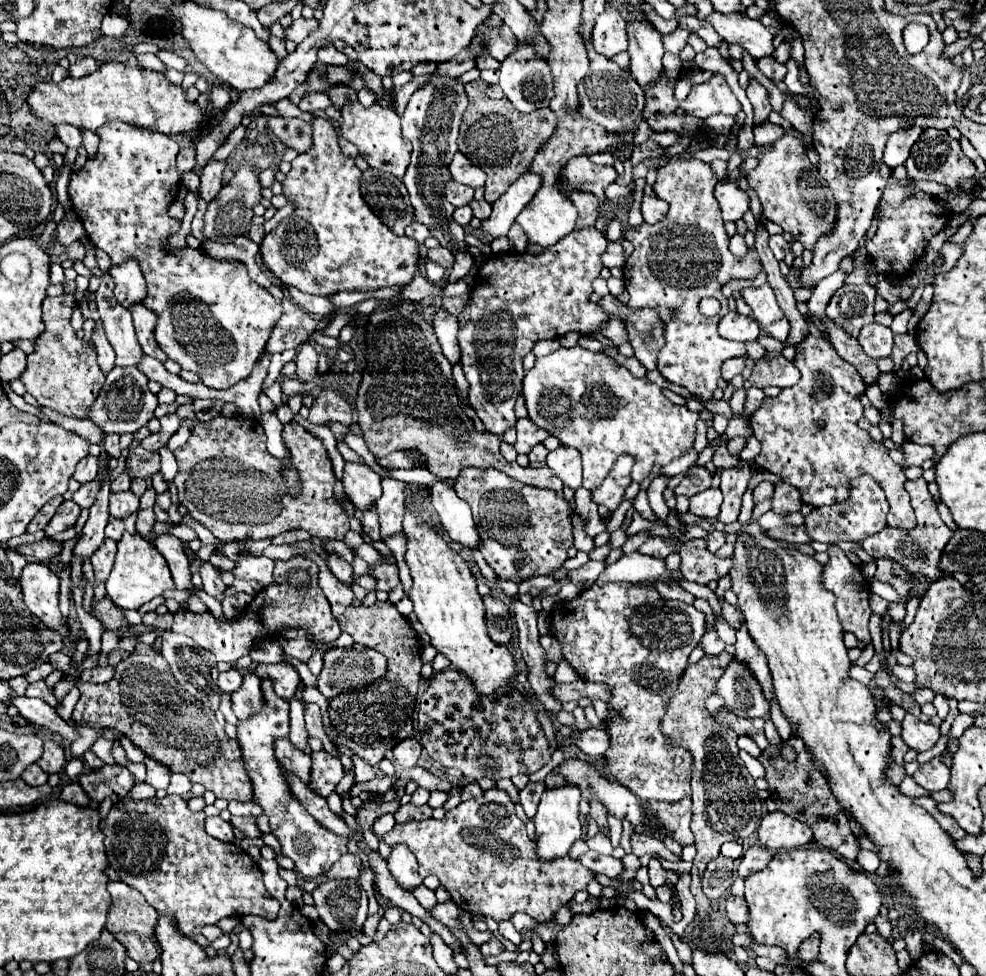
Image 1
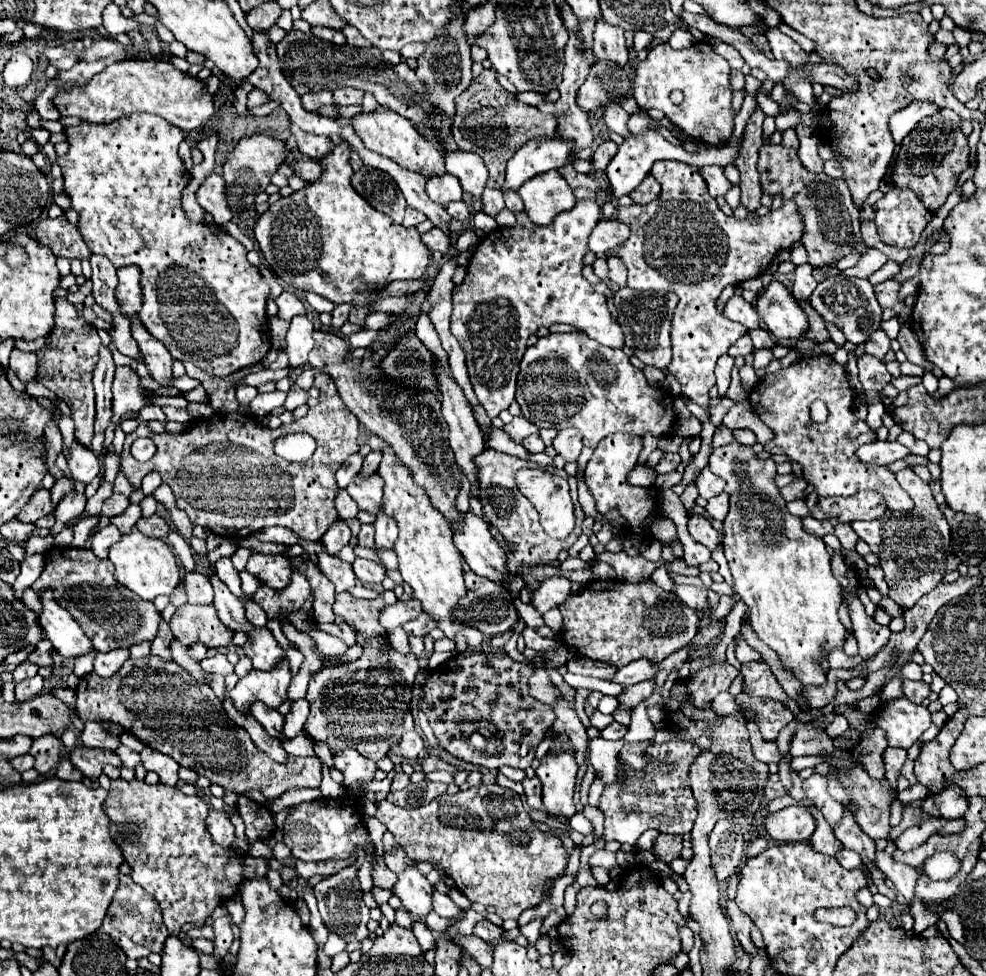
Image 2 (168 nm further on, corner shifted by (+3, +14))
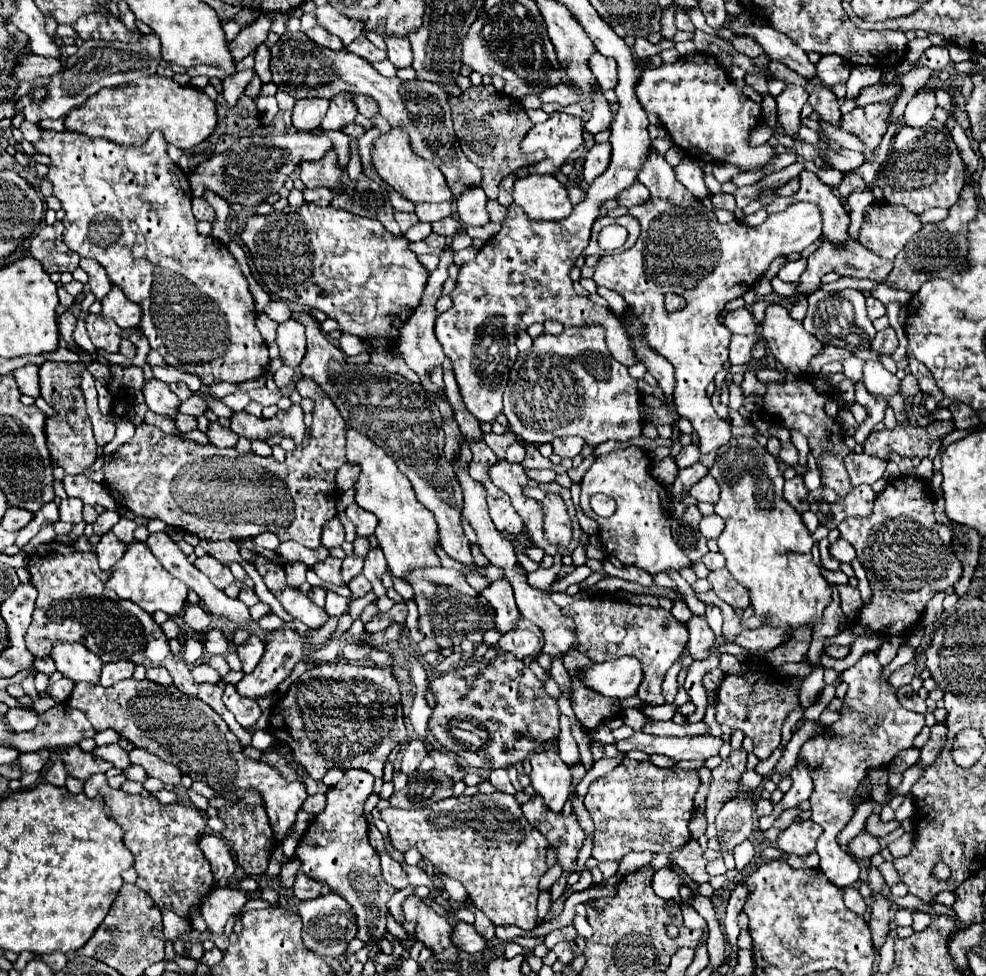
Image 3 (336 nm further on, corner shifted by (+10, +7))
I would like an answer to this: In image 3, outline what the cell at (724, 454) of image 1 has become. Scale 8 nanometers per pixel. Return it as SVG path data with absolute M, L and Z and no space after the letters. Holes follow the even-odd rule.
M740 435L718 449L710 475L722 489L716 515L726 521L718 547L726 557L728 571L748 587L756 615L766 615L772 627L786 631L796 631L804 623L812 627L830 603L832 591L812 559L810 531L782 495L784 475L776 459L754 437Z

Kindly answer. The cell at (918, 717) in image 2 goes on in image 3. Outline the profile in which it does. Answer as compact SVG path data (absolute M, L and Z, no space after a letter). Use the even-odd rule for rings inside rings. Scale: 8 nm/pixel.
M876 653L862 655L856 665L842 673L842 679L848 683L848 693L844 695L844 707L838 711L840 719L808 739L798 753L798 761L806 763L814 781L810 819L824 827L816 849L820 855L820 871L830 883L850 887L858 881L860 867L854 857L838 847L836 835L854 815L852 799L858 785L868 777L868 769L888 767L902 749L908 749L924 727L924 715L912 713L898 703L896 689L888 681L882 681L882 665L878 663Z

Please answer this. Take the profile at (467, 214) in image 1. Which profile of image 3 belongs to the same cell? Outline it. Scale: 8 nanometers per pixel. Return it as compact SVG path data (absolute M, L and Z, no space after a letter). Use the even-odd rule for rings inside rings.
M446 217L446 219L442 219L442 221L434 221L434 223L432 223L432 233L446 235L446 237L452 237L452 235L456 235L458 227L460 227L460 223L458 223L456 219L452 219L452 217Z

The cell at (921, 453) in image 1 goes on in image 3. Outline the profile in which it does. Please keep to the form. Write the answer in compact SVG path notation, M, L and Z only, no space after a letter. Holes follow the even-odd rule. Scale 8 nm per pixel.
M850 453L846 457L846 469L850 475L850 483L856 487L860 483L872 485L876 479L880 479L886 471L886 463L878 461L876 457L870 457L866 453Z

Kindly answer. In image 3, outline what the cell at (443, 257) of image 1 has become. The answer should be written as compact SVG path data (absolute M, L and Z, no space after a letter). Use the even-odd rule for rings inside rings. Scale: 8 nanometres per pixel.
M428 235L426 239L418 241L418 243L410 243L410 249L416 253L416 255L422 255L422 253L434 253L434 255L440 255L444 249L446 249L446 237L442 235Z

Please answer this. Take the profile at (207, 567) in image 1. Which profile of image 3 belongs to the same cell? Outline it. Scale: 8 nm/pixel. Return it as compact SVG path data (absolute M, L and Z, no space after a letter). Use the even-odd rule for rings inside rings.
M250 635L236 651L238 651L240 661L242 661L242 671L252 673L254 667L258 665L258 661L260 661L262 653L264 653L264 641L256 635Z

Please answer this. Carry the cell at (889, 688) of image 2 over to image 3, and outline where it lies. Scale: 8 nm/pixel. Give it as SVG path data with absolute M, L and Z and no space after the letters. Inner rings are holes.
M910 661L906 663L904 667L896 669L892 675L890 675L890 685L894 685L896 689L902 687L902 685L908 685L912 679L914 679L914 671L916 671L916 661Z

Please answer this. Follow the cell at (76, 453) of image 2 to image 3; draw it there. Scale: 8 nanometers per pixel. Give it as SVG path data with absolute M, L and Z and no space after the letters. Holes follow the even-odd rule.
M66 475L64 477L64 491L68 497L78 497L84 501L84 505L102 505L104 509L118 509L115 499L110 495L109 489L102 483L90 481L86 475Z

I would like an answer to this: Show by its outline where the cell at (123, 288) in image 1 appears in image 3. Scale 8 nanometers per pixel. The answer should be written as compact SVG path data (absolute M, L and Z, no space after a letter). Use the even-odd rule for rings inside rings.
M116 285L110 289L110 293L102 299L102 315L112 317L122 329L138 329L142 319L142 309L128 301L122 289Z

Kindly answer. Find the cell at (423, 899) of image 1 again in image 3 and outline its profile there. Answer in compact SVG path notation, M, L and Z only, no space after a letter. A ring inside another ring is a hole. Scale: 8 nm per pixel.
M458 921L458 929L452 929L452 937L454 937L454 943L460 947L460 951L466 951L470 955L482 953L484 949L488 949L492 945L488 939L480 937L472 929L472 925L462 923L462 921Z

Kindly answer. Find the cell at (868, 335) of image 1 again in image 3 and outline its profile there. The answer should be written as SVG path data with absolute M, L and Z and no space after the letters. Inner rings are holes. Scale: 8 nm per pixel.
M866 361L864 363L862 383L866 385L868 393L880 395L884 399L888 399L900 391L900 379L894 373L886 371L880 361Z

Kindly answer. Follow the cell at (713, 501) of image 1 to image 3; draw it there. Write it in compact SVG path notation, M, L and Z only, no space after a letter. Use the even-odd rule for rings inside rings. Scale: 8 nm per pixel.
M706 475L704 479L700 479L700 481L692 487L690 495L696 497L698 501L716 505L716 503L718 503L718 497L720 497L720 487L718 487L718 483L716 483L710 475Z

